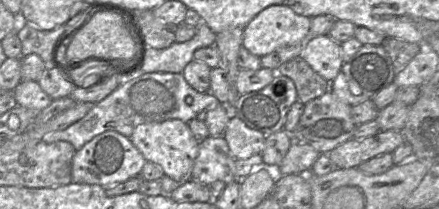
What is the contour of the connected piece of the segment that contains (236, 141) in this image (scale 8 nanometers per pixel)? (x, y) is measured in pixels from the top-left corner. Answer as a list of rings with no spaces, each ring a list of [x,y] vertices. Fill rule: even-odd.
[[[236,115],[231,116],[222,136],[226,140],[231,155],[235,160],[261,154],[264,149],[264,135],[248,127]]]

